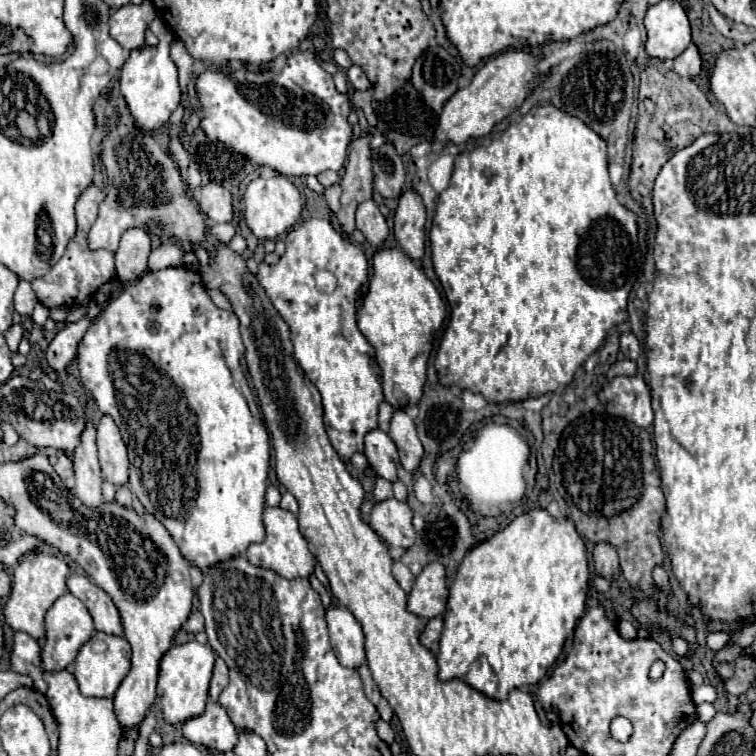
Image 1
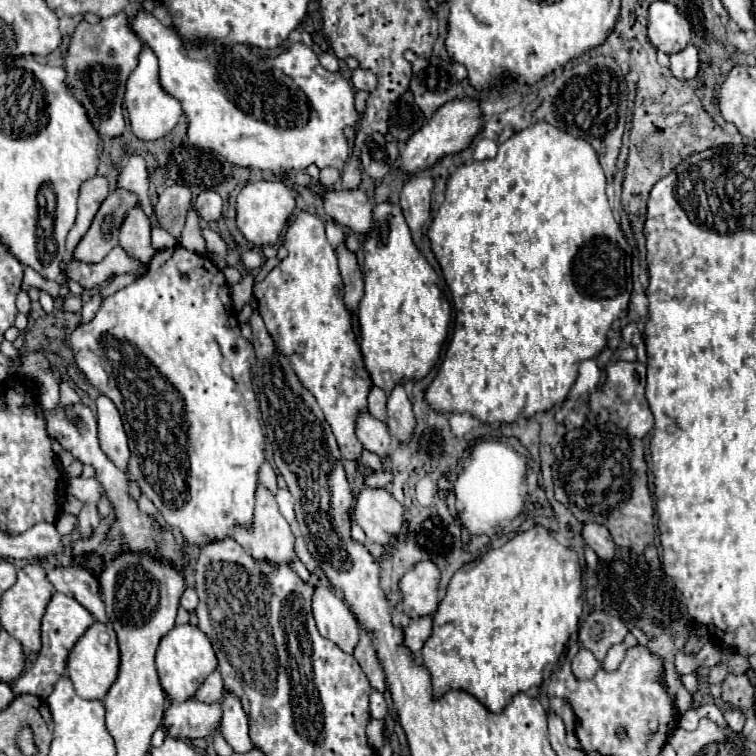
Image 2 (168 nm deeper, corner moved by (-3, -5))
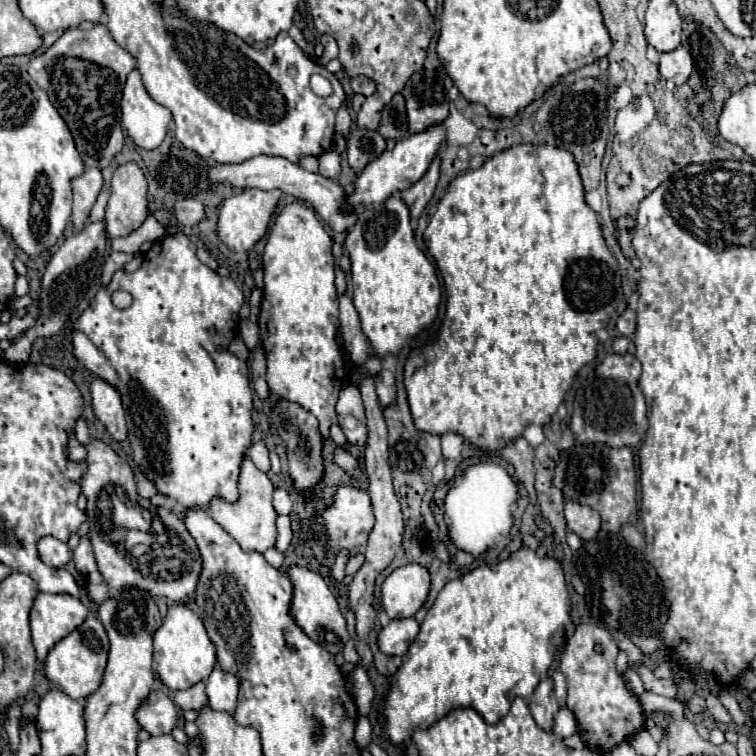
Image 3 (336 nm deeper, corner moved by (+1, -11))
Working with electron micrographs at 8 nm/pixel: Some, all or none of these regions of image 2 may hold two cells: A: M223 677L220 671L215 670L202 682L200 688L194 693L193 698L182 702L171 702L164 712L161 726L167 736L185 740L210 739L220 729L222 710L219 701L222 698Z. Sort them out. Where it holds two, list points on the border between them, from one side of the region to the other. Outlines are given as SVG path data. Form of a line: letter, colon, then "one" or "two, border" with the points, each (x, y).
A: two, border (192, 698), (206, 704), (218, 703)

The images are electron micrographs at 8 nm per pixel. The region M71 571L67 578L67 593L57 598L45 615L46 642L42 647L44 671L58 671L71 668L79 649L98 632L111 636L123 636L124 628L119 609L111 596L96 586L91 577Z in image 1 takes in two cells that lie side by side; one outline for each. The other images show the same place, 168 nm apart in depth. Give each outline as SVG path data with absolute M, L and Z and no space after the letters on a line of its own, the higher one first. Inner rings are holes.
M71 571L67 578L67 589L87 606L89 614L93 617L95 629L111 636L123 636L121 615L111 596L96 586L91 577L79 572L78 575Z
M67 591L66 594L57 598L53 606L45 615L46 642L42 647L42 665L44 671L58 671L71 668L79 654L79 649L95 636L98 630L95 629L93 617L89 614L87 606L76 598L74 594Z

